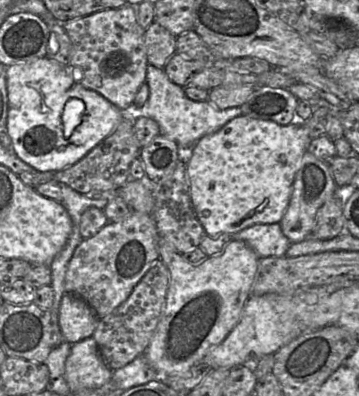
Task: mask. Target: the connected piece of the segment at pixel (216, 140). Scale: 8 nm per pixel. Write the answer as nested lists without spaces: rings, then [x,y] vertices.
[[[240,115],[213,134],[202,137],[187,153],[187,175],[189,178],[190,197],[198,220],[200,221],[206,235],[216,237],[220,234],[235,234],[255,224],[275,224],[279,223],[290,202],[293,183],[304,153],[311,138],[307,122],[294,122],[287,126],[282,126],[271,120],[262,120]]]

